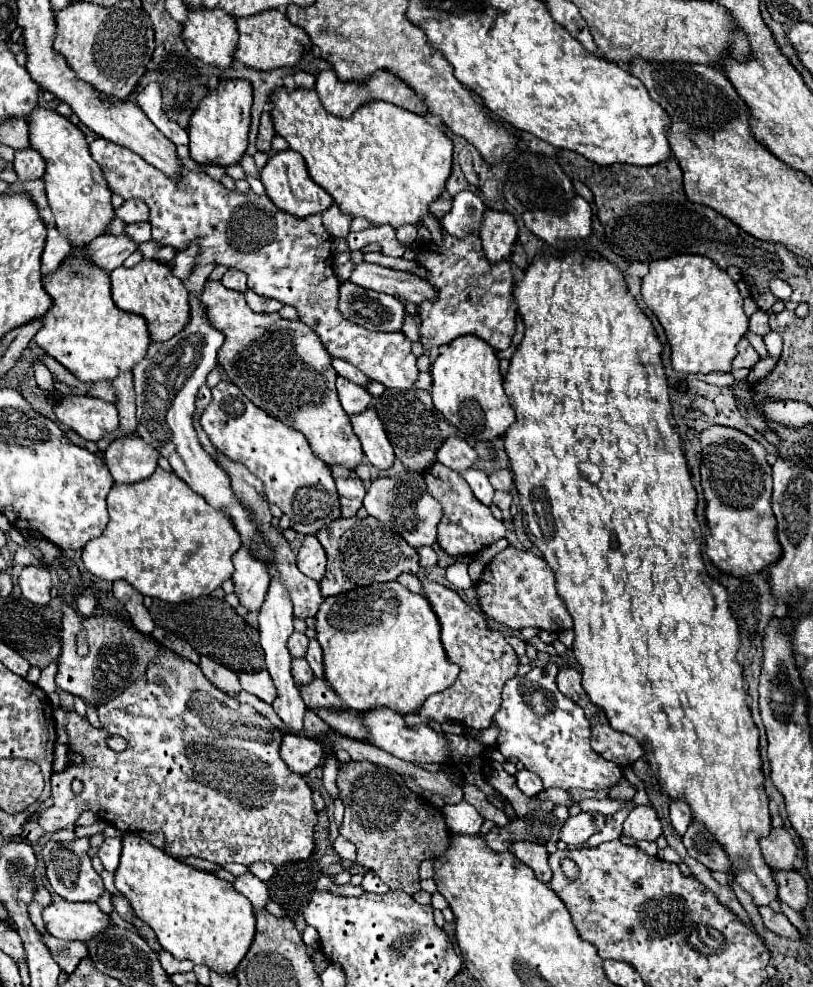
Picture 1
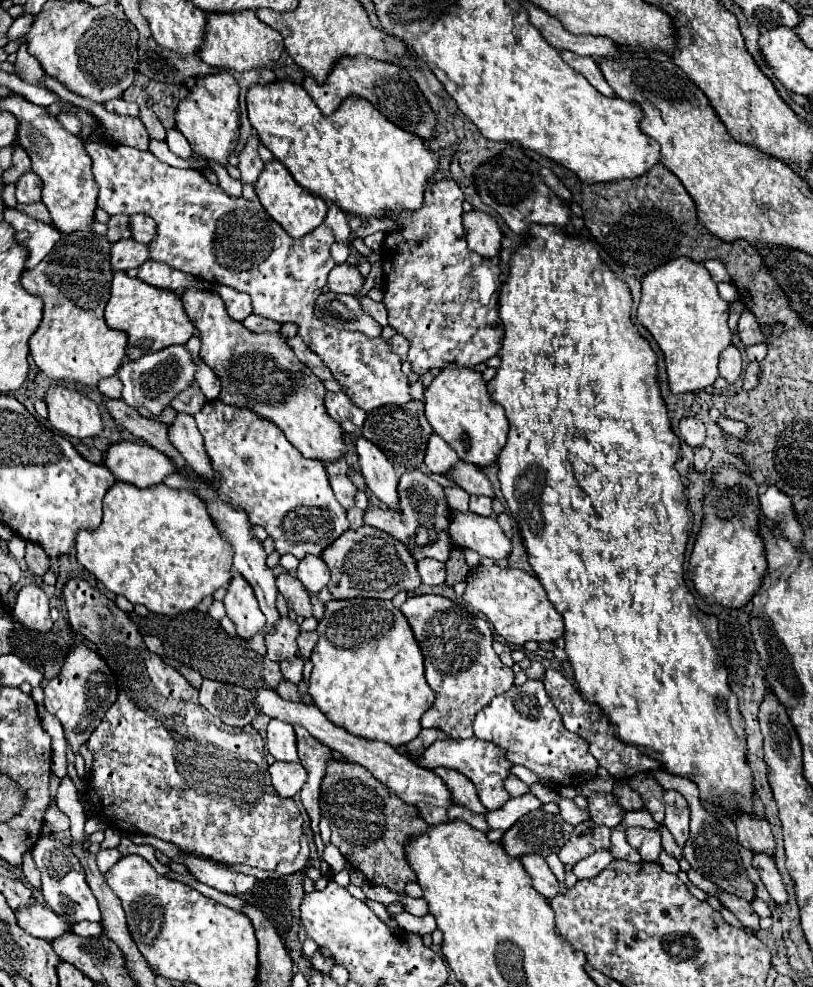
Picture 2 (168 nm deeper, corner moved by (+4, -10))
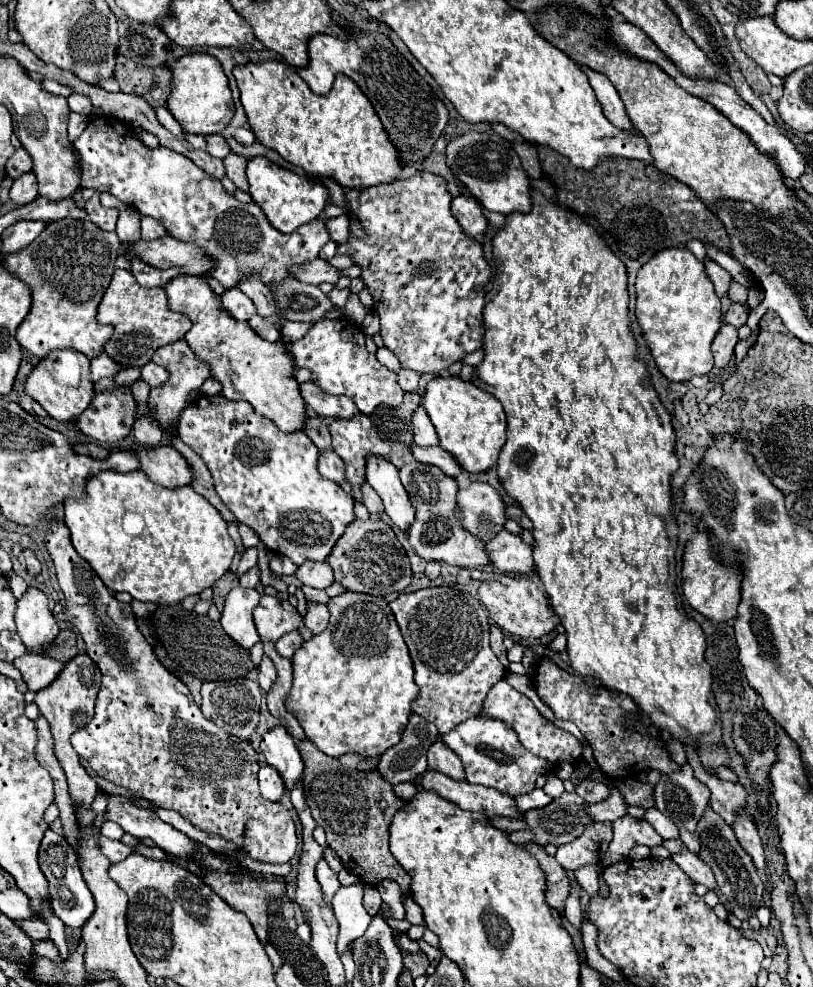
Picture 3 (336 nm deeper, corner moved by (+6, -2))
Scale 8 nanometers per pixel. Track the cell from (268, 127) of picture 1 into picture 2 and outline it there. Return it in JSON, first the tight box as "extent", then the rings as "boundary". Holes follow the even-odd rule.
{"extent":[238,137,264,183],"boundary":[[[250,137],[244,151],[238,155],[240,159],[240,173],[242,173],[242,183],[254,183],[258,179],[258,173],[262,173],[264,169],[264,161],[258,155],[258,147],[260,147],[260,139],[258,137]]]}

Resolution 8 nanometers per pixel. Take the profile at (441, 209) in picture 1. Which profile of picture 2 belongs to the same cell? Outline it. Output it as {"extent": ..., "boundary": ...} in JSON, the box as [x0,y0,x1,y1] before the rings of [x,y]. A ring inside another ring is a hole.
{"extent":[382,179,504,375],"boundary":[[[442,179],[430,185],[424,193],[422,209],[414,213],[398,213],[398,217],[394,217],[400,223],[400,229],[386,235],[386,241],[382,247],[382,269],[386,277],[384,305],[390,313],[388,325],[392,325],[398,333],[402,333],[410,341],[408,357],[412,363],[412,371],[418,375],[424,375],[430,369],[442,369],[450,361],[462,367],[474,367],[494,357],[502,347],[500,335],[504,327],[498,317],[498,291],[494,291],[488,301],[480,301],[476,293],[476,287],[478,287],[476,279],[468,277],[468,275],[474,275],[478,267],[482,267],[482,271],[484,267],[488,267],[490,271],[496,273],[496,277],[500,275],[500,269],[492,265],[488,259],[468,249],[466,233],[462,227],[462,201],[464,201],[464,195],[456,185],[456,181]]]}

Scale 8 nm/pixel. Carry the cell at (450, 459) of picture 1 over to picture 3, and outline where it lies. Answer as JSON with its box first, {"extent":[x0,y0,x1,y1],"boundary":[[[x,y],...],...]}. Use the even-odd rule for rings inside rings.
{"extent":[412,405,438,445],"boundary":[[[418,405],[418,409],[412,413],[412,433],[414,433],[414,441],[420,445],[438,445],[434,425],[432,425],[424,405]]]}

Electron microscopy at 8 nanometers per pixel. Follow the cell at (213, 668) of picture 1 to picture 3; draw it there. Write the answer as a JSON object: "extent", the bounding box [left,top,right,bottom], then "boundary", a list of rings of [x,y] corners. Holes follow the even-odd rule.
{"extent":[202,679,260,741],"boundary":[[[244,679],[244,681],[212,681],[202,685],[202,713],[206,719],[214,721],[220,729],[226,733],[242,739],[242,741],[252,741],[252,733],[256,731],[260,723],[260,687],[256,681]]]}

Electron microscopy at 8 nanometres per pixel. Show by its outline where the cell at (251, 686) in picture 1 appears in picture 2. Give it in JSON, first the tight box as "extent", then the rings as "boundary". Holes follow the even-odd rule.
{"extent":[256,689,452,807],"boundary":[[[258,689],[256,691],[256,707],[258,707],[258,711],[262,711],[268,717],[274,717],[274,719],[280,719],[280,721],[286,721],[286,723],[304,727],[320,743],[324,743],[326,747],[342,753],[344,759],[348,759],[352,763],[358,763],[358,765],[364,765],[392,793],[398,793],[398,797],[402,797],[402,801],[406,801],[410,805],[430,803],[430,805],[448,807],[452,803],[450,791],[446,789],[446,785],[442,785],[440,777],[434,771],[416,765],[412,759],[408,759],[406,755],[398,753],[394,747],[386,745],[384,741],[370,741],[370,739],[362,739],[362,737],[356,737],[356,735],[348,733],[344,727],[334,725],[332,721],[328,721],[328,717],[322,717],[322,713],[318,713],[316,705],[292,703],[292,701],[286,701],[282,697],[278,697],[278,693],[274,689]]]}

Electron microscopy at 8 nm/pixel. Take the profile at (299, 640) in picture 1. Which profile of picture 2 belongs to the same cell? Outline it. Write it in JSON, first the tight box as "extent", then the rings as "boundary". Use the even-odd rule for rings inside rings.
{"extent":[266,617,300,661],"boundary":[[[282,617],[278,621],[278,629],[274,629],[274,633],[266,633],[266,657],[272,661],[288,661],[294,659],[298,655],[298,647],[296,647],[296,637],[300,633],[300,627],[292,621]]]}

